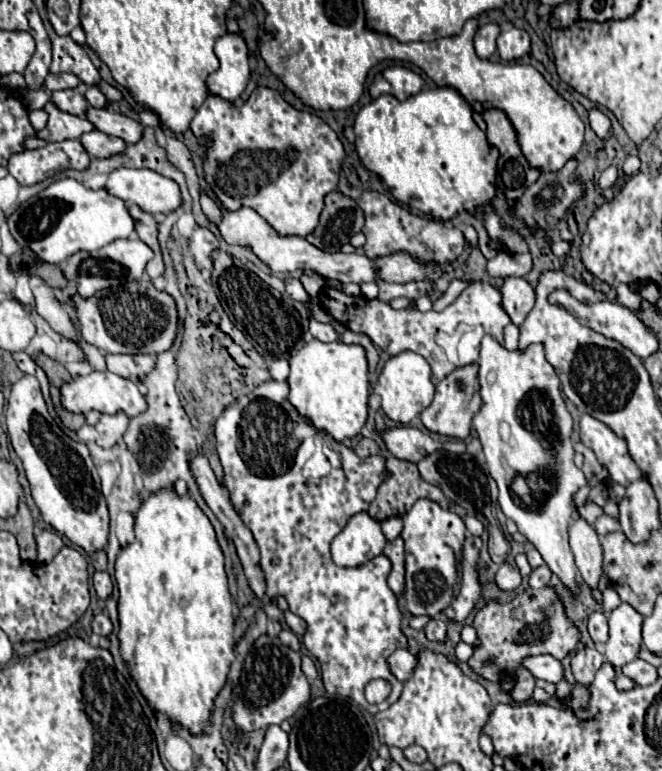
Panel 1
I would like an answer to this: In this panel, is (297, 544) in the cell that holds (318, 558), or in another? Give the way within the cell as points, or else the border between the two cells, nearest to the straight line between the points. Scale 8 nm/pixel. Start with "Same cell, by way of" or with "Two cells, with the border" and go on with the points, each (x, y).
Same cell, by way of (308, 550)

